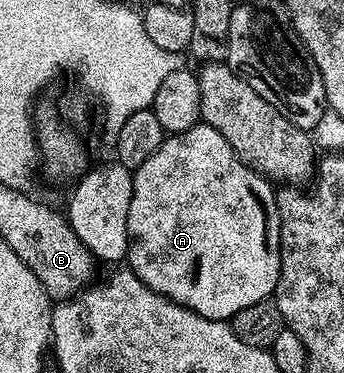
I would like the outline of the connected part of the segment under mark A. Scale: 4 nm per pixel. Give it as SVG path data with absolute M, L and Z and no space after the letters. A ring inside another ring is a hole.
M198 124L187 128L187 132L168 135L165 143L155 152L155 156L143 160L143 164L139 164L139 168L133 171L131 208L127 208L127 236L129 237L128 269L132 270L135 276L139 276L144 286L207 320L216 322L232 320L236 314L243 312L243 308L251 308L251 304L259 304L274 297L277 281L281 275L281 225L277 215L274 183L252 170L244 159L234 152L231 144L227 144L227 140L223 140L223 136L215 132L215 128Z

